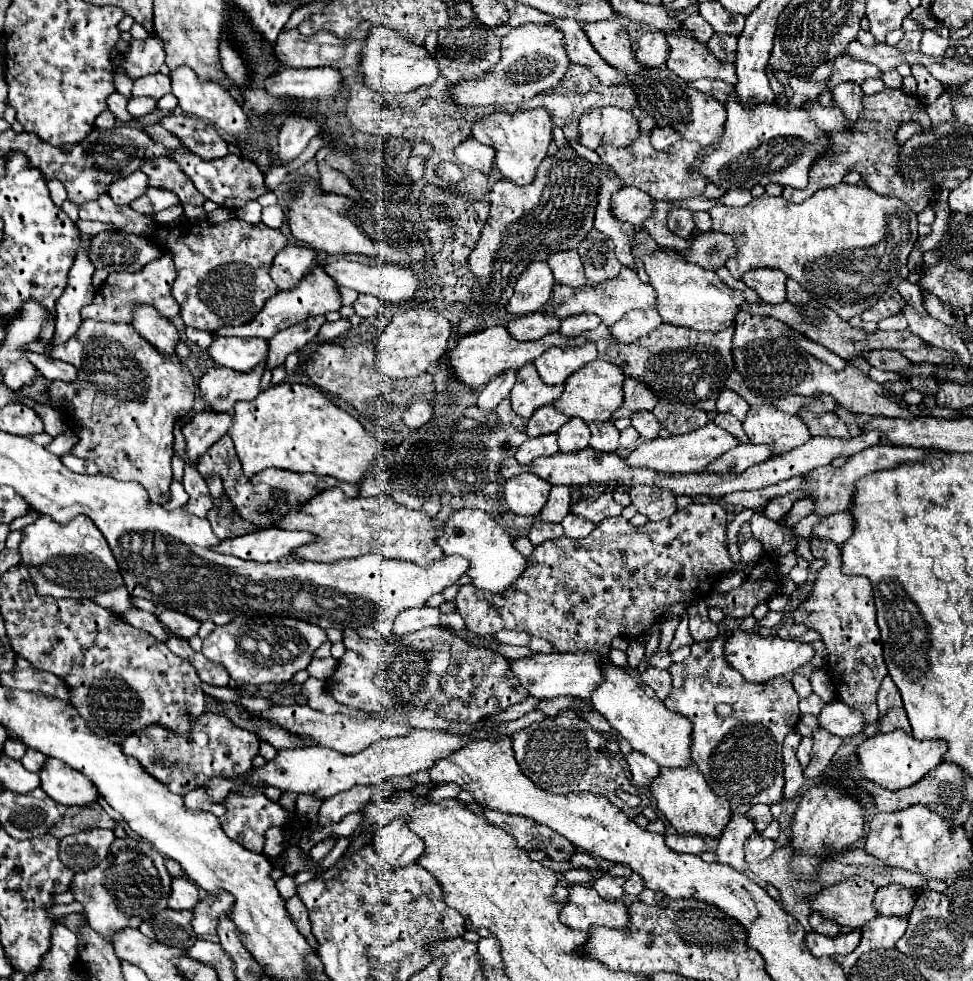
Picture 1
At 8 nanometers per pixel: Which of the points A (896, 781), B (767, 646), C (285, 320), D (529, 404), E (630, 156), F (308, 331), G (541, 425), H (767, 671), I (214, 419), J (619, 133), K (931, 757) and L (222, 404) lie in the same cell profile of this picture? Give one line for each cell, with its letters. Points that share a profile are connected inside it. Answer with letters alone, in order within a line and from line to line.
A K
B H
C
D
E
F
G
I
J
L

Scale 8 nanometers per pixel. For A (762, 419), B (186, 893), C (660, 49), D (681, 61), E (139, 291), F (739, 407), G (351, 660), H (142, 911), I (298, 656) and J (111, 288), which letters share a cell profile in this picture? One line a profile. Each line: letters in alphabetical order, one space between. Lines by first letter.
A
B
C
D
E J
F
G
H
I

